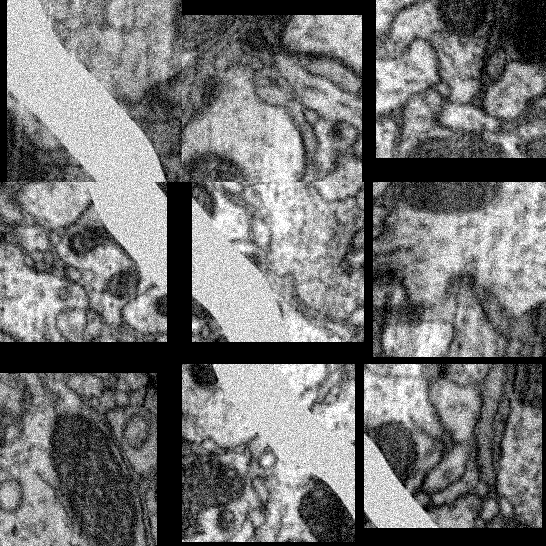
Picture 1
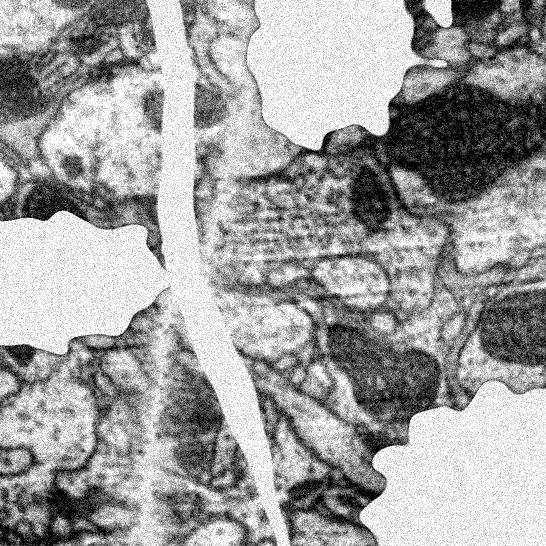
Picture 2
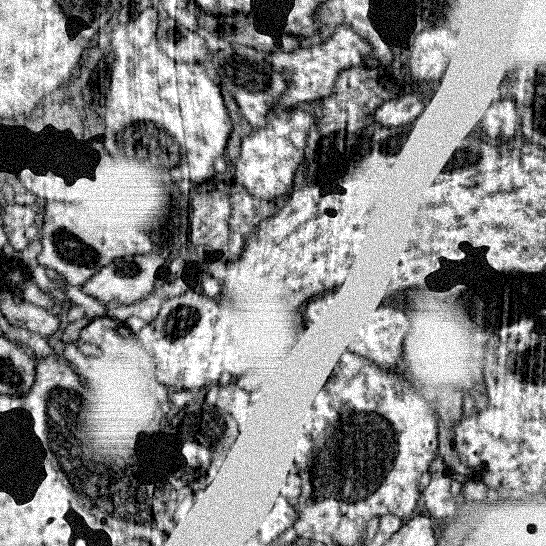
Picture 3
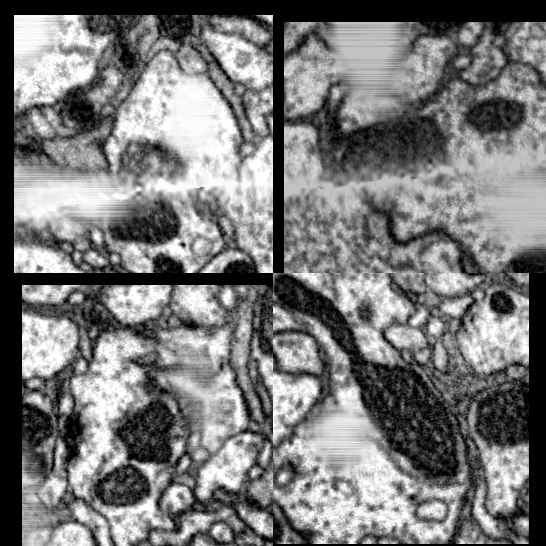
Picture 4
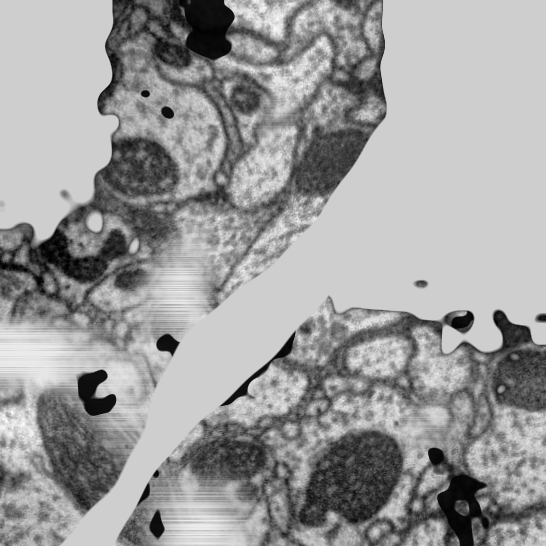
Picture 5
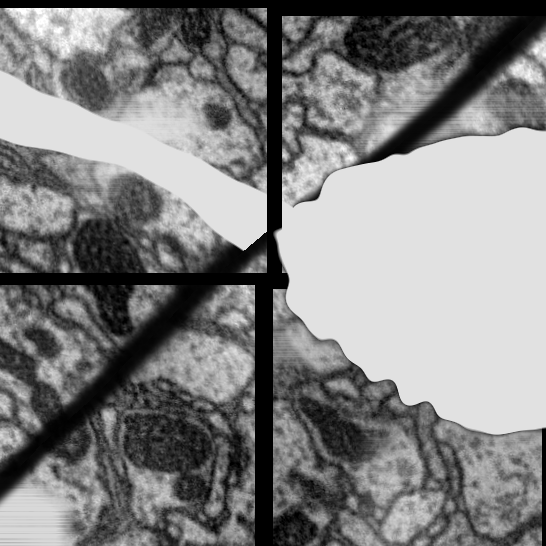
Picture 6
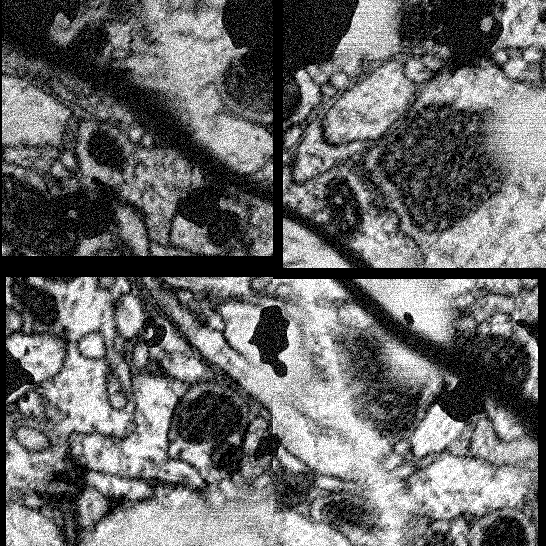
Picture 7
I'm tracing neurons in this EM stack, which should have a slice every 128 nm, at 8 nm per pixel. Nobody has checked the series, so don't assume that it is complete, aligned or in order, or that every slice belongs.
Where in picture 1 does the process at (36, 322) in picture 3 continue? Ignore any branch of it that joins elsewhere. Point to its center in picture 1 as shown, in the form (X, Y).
(87, 384)

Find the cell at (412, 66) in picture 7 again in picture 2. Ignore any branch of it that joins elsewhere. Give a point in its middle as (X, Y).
(481, 52)

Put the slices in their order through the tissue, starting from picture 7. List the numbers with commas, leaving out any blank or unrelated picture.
7, 2, 6, 4, 1, 5, 3

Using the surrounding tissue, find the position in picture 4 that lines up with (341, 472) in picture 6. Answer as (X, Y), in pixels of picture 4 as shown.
(163, 416)

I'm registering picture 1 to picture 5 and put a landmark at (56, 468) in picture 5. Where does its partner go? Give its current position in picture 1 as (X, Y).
(65, 503)

